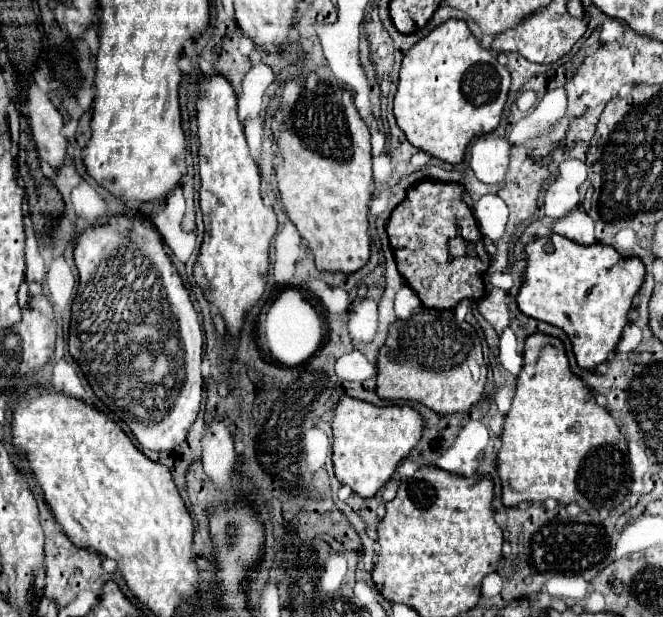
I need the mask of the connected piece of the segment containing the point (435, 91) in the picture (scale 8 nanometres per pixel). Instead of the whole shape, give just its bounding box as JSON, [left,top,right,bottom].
[393,18,509,166]

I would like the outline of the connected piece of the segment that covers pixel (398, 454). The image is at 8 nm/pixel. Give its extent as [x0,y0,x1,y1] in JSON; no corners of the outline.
[333,396,425,498]

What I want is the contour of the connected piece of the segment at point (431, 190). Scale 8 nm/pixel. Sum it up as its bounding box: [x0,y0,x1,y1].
[387,182,491,310]

